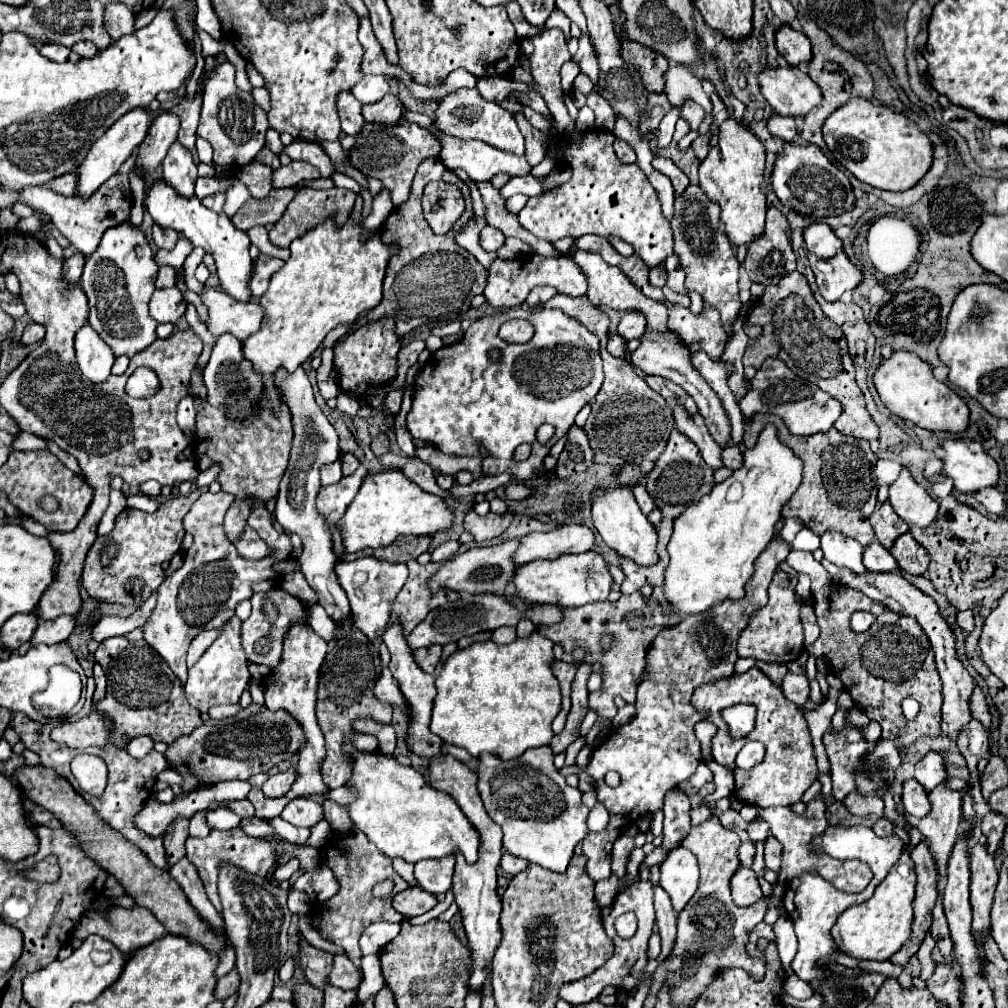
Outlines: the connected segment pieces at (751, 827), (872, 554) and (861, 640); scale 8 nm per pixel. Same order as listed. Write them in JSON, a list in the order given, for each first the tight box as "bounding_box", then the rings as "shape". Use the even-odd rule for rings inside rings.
[{"bounding_box":[746,819,770,843],"shape":[[[758,819],[750,822],[746,831],[753,843],[755,843],[757,839],[763,839],[765,841],[770,835],[769,825],[763,820],[758,821]]]},{"bounding_box":[863,541,899,573],"shape":[[[873,541],[865,549],[863,565],[869,571],[875,571],[875,573],[893,573],[893,571],[899,571],[899,565],[897,565],[895,557],[879,541]]]},{"bounding_box":[787,551,941,747],"shape":[[[791,551],[787,555],[787,563],[795,571],[803,571],[811,577],[811,593],[813,607],[817,615],[817,623],[821,627],[819,639],[807,647],[811,657],[827,657],[833,665],[833,673],[843,681],[845,689],[851,693],[853,701],[867,713],[869,719],[879,721],[883,739],[891,739],[897,745],[909,747],[923,735],[939,735],[941,733],[941,681],[935,669],[933,651],[929,647],[927,637],[913,617],[891,613],[877,601],[871,601],[867,595],[849,589],[835,581],[819,561],[813,559],[811,553]],[[851,611],[871,611],[877,615],[877,621],[863,633],[855,633],[849,627]],[[913,697],[921,705],[921,711],[915,721],[907,721],[901,713],[901,699]]]}]

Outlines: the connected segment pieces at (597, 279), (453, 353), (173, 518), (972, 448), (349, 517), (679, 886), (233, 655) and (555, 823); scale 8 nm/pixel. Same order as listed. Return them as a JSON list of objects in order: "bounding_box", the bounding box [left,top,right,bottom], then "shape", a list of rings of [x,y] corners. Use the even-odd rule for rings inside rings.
[{"bounding_box":[563,249,667,333],"shape":[[[577,249],[573,253],[563,253],[563,255],[565,257],[571,257],[571,261],[577,261],[579,263],[579,269],[583,269],[583,275],[587,277],[587,285],[589,285],[585,295],[589,297],[589,301],[593,305],[609,307],[609,309],[615,309],[615,311],[631,311],[631,309],[637,309],[637,311],[641,311],[647,317],[647,323],[651,325],[651,333],[655,329],[667,329],[667,307],[651,301],[649,297],[645,297],[641,293],[641,289],[621,269],[607,265],[599,253],[589,253],[589,251]]]},{"bounding_box":[407,307,601,481],"shape":[[[515,307],[477,319],[461,341],[431,353],[415,381],[407,427],[415,439],[429,441],[447,455],[477,457],[481,445],[487,449],[483,461],[485,475],[511,473],[521,481],[541,479],[541,465],[549,449],[567,433],[581,407],[597,395],[601,383],[599,339],[593,333],[557,309],[531,313]],[[507,319],[527,319],[535,327],[533,339],[527,343],[503,341],[499,327]],[[493,347],[501,349],[503,355],[497,363],[489,361],[487,355]],[[543,423],[555,427],[555,435],[547,445],[535,441],[535,431]],[[521,443],[533,447],[527,461],[513,459],[513,451]]]},{"bounding_box":[81,487,207,607],"shape":[[[201,487],[191,491],[187,497],[165,501],[159,505],[155,513],[145,513],[139,509],[123,509],[117,517],[115,529],[105,537],[97,537],[87,553],[81,575],[87,593],[93,599],[105,603],[119,603],[125,607],[143,605],[163,581],[161,563],[169,561],[181,547],[185,513],[205,491],[207,489]]]},{"bounding_box":[943,439,999,493],"shape":[[[947,439],[943,441],[943,473],[955,481],[959,493],[975,493],[999,483],[997,461],[979,441]]]},{"bounding_box":[339,469,455,553],"shape":[[[387,469],[371,473],[351,505],[347,507],[339,527],[343,531],[343,545],[347,553],[355,553],[365,547],[387,547],[399,535],[437,535],[453,527],[455,513],[445,501],[433,493],[423,491],[417,483],[409,481],[399,469]]]},{"bounding_box":[659,847,699,913],"shape":[[[677,847],[667,855],[661,865],[659,885],[669,893],[673,909],[679,913],[697,889],[699,867],[693,853],[685,847]]]},{"bounding_box":[185,617,263,713],"shape":[[[231,617],[223,633],[213,641],[213,645],[199,657],[199,661],[189,669],[189,677],[185,683],[185,695],[191,707],[199,713],[207,713],[213,705],[235,705],[239,703],[245,689],[249,689],[255,703],[263,703],[263,681],[253,679],[247,667],[247,657],[241,647],[241,621],[239,617]]]},{"bounding_box":[479,747,589,873],"shape":[[[549,747],[527,749],[519,759],[501,761],[491,753],[483,753],[479,775],[479,793],[489,817],[503,829],[505,849],[529,863],[537,863],[549,871],[565,873],[577,845],[589,835],[587,813],[581,803],[581,791],[565,783],[555,771]]]}]

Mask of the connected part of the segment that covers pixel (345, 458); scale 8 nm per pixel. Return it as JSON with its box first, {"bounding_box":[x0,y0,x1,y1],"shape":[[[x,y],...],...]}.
{"bounding_box":[339,453,361,475],"shape":[[[351,453],[341,455],[339,459],[343,461],[343,475],[351,475],[351,473],[361,465],[361,461],[359,461],[355,455],[351,455]]]}

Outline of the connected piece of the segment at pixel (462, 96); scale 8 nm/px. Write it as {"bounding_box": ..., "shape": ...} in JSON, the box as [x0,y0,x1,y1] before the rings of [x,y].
{"bounding_box":[437,89,525,157],"shape":[[[461,89],[457,93],[447,95],[437,109],[437,127],[453,137],[463,137],[463,139],[479,139],[495,149],[503,149],[509,153],[517,153],[519,157],[525,155],[525,139],[515,123],[515,117],[501,109],[499,103],[487,103],[479,97],[477,89]]]}

